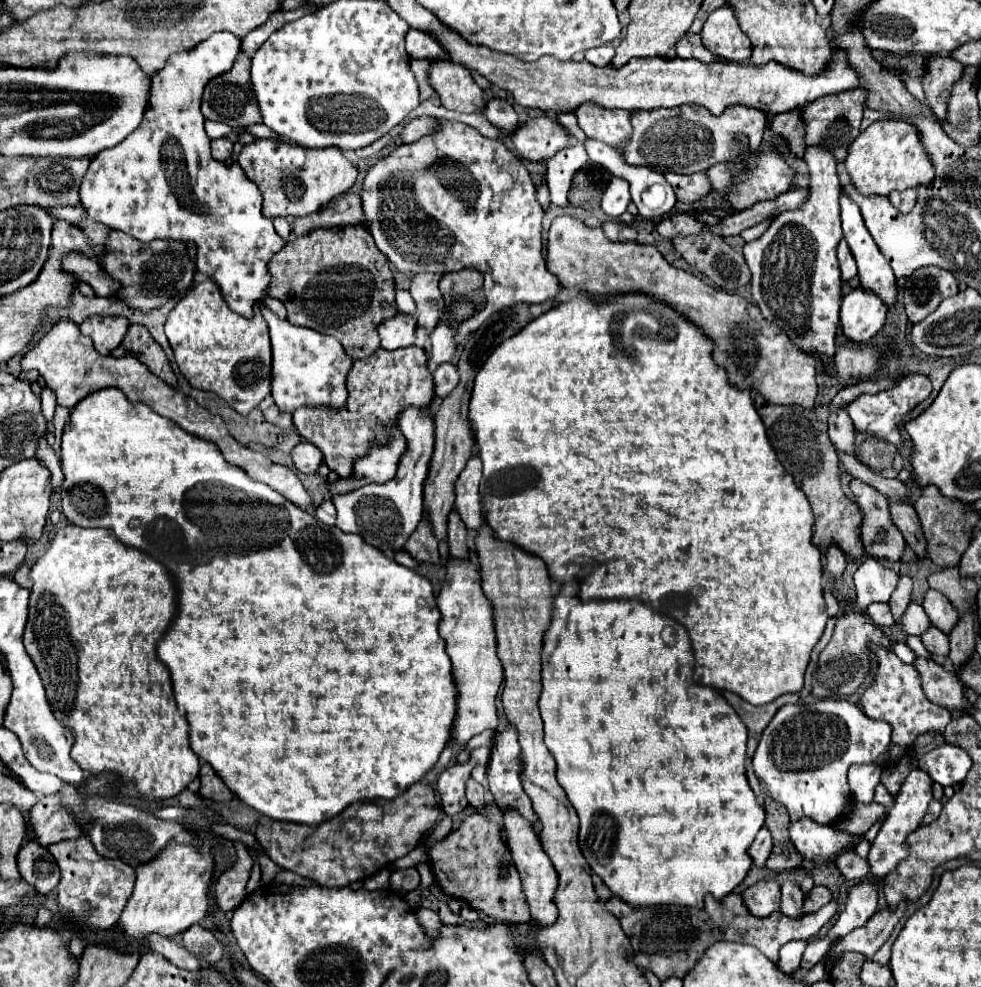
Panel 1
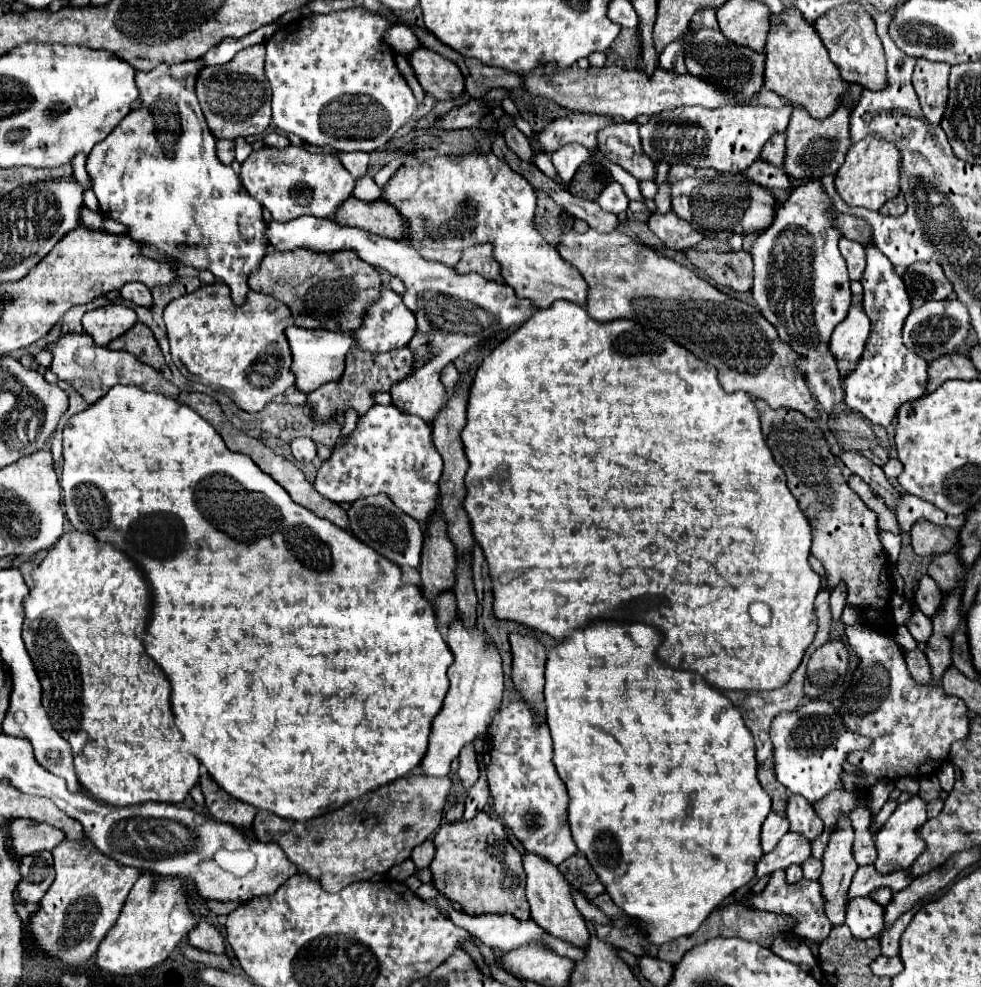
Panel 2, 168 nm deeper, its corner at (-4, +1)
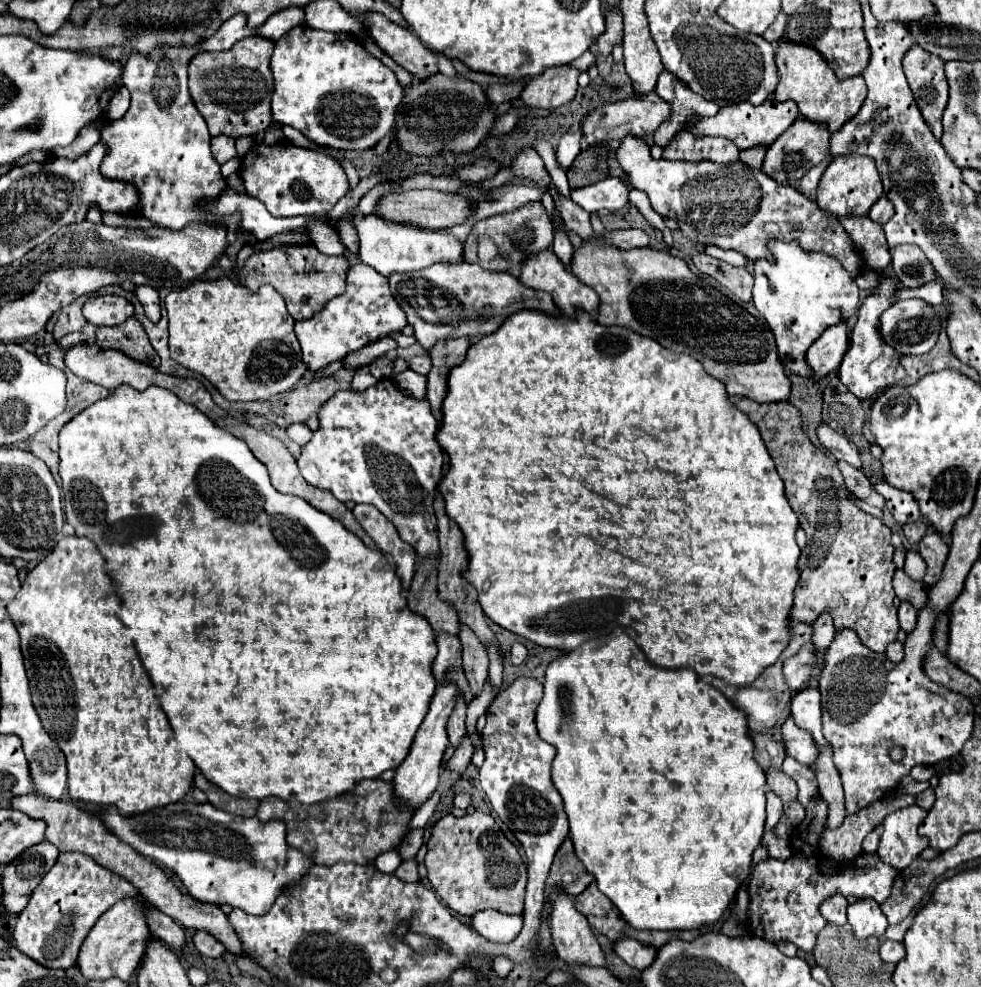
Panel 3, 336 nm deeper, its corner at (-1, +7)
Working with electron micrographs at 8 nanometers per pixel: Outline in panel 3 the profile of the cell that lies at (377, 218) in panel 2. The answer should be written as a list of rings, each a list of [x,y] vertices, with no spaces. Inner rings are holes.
[[[409,190],[409,192],[395,192],[389,196],[383,196],[375,204],[375,214],[387,222],[419,226],[425,230],[439,230],[439,228],[461,224],[473,214],[473,210],[467,206],[467,202],[463,202],[463,198],[455,194],[445,194],[437,190]]]

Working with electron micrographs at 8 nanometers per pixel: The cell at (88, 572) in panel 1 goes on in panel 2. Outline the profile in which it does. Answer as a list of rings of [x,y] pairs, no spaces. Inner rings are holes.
[[[72,530],[48,550],[32,580],[34,588],[22,604],[22,638],[42,684],[42,706],[52,726],[70,742],[80,786],[94,800],[112,806],[184,802],[198,782],[200,762],[174,724],[170,684],[138,638],[138,628],[148,624],[150,614],[150,590],[140,568],[118,548]]]

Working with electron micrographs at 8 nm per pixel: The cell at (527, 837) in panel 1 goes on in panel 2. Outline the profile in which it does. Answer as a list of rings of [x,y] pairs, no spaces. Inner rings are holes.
[[[528,852],[524,854],[524,870],[528,874],[526,898],[530,902],[532,918],[536,920],[536,924],[540,928],[544,928],[550,936],[566,940],[576,948],[586,948],[590,944],[590,930],[588,930],[584,916],[578,912],[578,908],[572,900],[572,888],[566,882],[566,878],[558,872],[556,866],[548,864],[548,860],[528,854]]]

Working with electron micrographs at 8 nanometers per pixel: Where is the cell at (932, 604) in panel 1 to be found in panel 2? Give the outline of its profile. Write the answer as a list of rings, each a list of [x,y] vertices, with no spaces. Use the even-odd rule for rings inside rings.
[[[928,574],[920,576],[918,588],[916,588],[916,592],[914,592],[914,600],[916,600],[918,608],[920,608],[926,616],[934,616],[934,612],[938,610],[938,606],[940,606],[940,602],[942,602],[942,592],[938,590],[936,582],[934,582]]]

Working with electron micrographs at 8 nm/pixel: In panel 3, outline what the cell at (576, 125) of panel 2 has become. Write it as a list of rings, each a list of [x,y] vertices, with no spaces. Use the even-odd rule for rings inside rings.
[[[655,92],[649,94],[635,94],[627,100],[619,100],[613,104],[603,104],[599,108],[593,108],[587,112],[581,120],[581,132],[585,134],[587,144],[609,144],[611,140],[621,140],[627,134],[635,136],[647,136],[653,134],[663,120],[667,120],[671,114],[671,108],[665,100],[661,100]]]

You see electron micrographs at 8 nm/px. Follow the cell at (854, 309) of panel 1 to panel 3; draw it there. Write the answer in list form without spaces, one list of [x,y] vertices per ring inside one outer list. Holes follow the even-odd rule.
[[[839,322],[827,328],[807,352],[807,362],[813,368],[813,382],[819,382],[823,376],[833,372],[843,360],[847,350],[849,350],[847,324]]]

